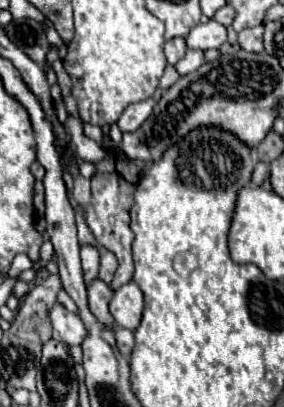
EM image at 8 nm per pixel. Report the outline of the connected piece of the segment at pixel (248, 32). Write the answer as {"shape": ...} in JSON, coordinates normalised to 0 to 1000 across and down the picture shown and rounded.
{"shape":[[[930,66],[852,71],[838,81],[838,111],[845,111],[845,120],[887,125],[887,130],[915,130],[923,125],[923,81],[930,81]]]}

